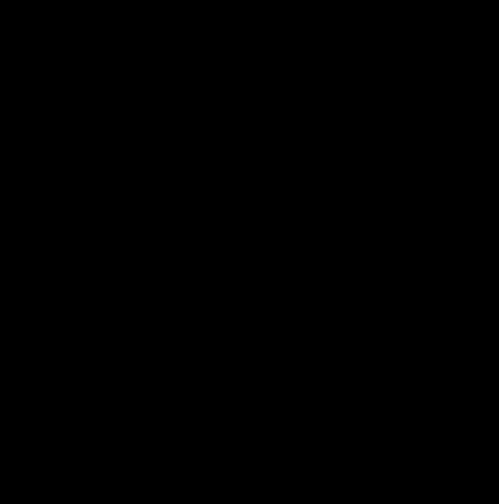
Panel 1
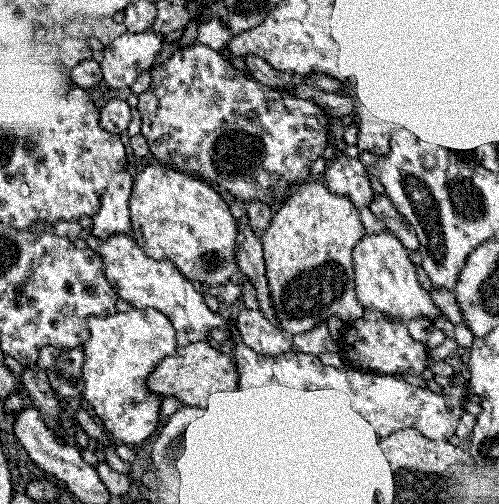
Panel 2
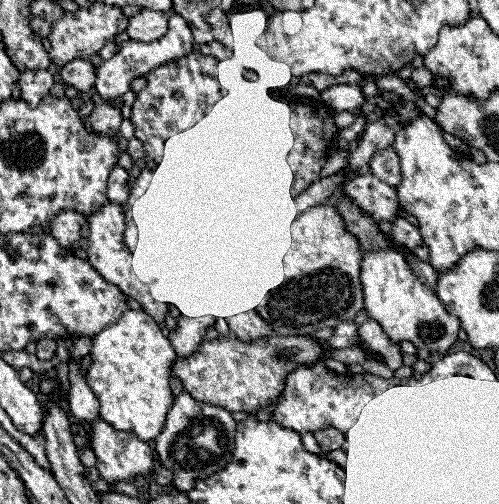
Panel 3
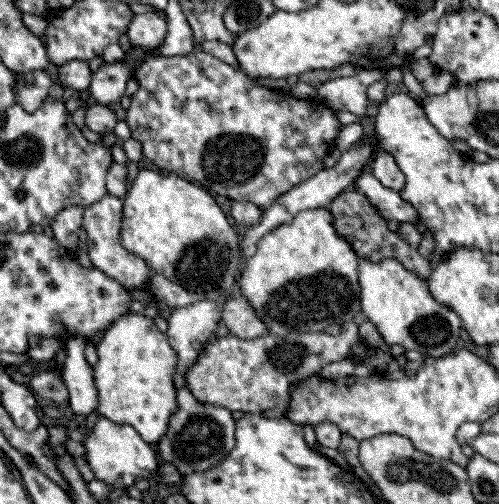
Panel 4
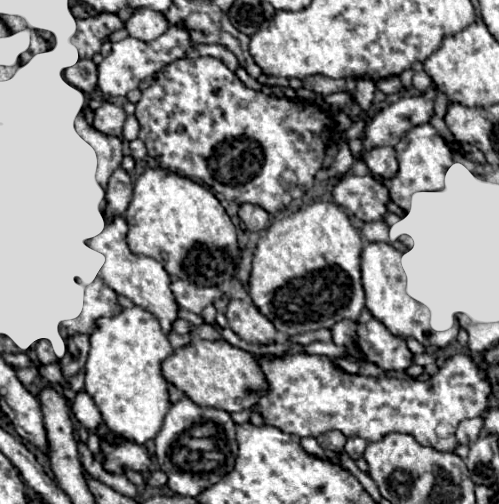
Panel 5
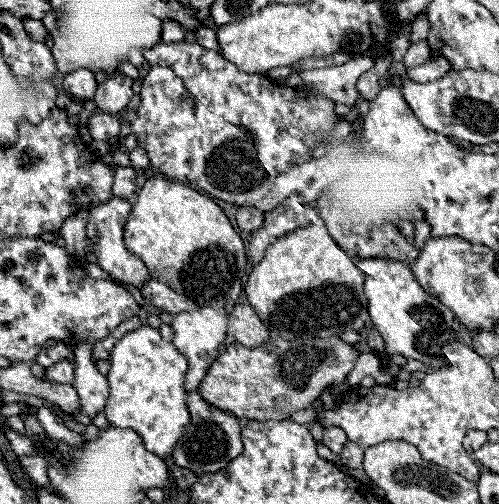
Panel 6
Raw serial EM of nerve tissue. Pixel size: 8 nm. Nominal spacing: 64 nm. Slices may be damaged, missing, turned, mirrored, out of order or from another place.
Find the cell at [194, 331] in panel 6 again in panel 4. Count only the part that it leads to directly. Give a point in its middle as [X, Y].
[190, 327]

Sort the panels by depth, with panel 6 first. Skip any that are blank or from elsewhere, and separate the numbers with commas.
6, 4, 3, 5, 2

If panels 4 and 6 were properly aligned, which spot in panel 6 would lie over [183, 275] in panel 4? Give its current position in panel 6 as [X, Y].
[191, 283]

